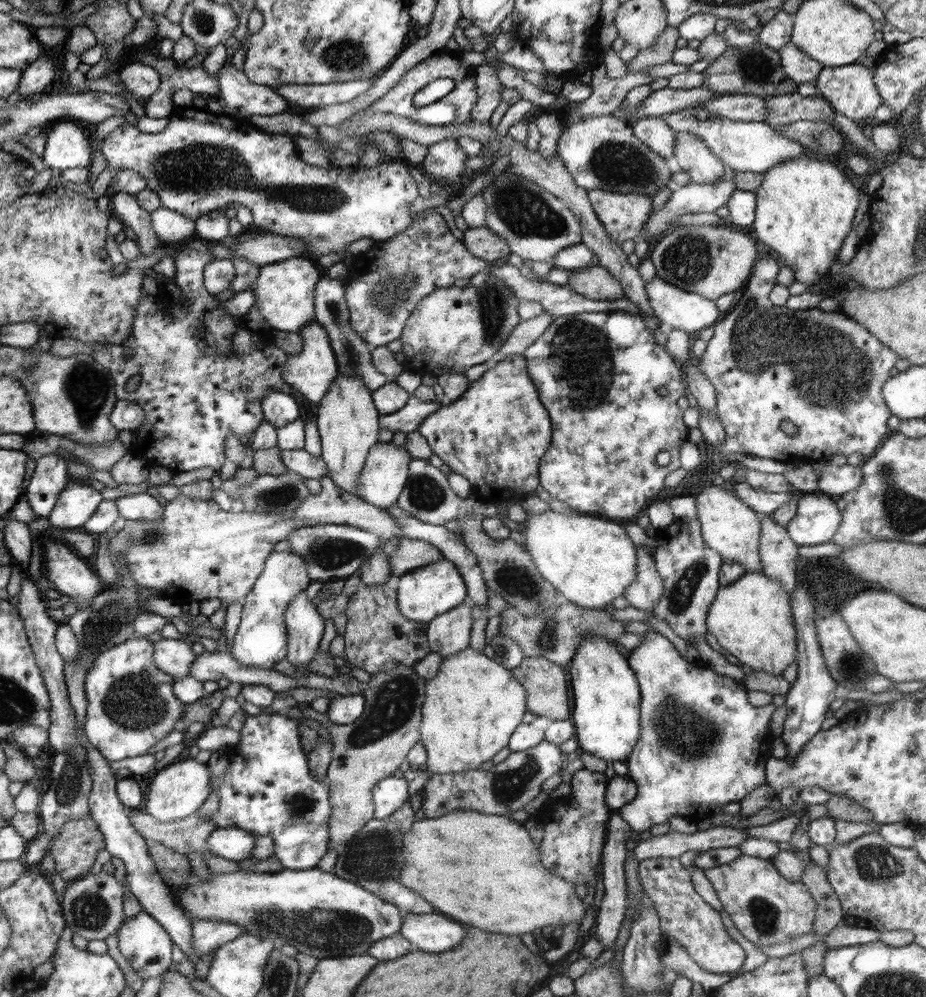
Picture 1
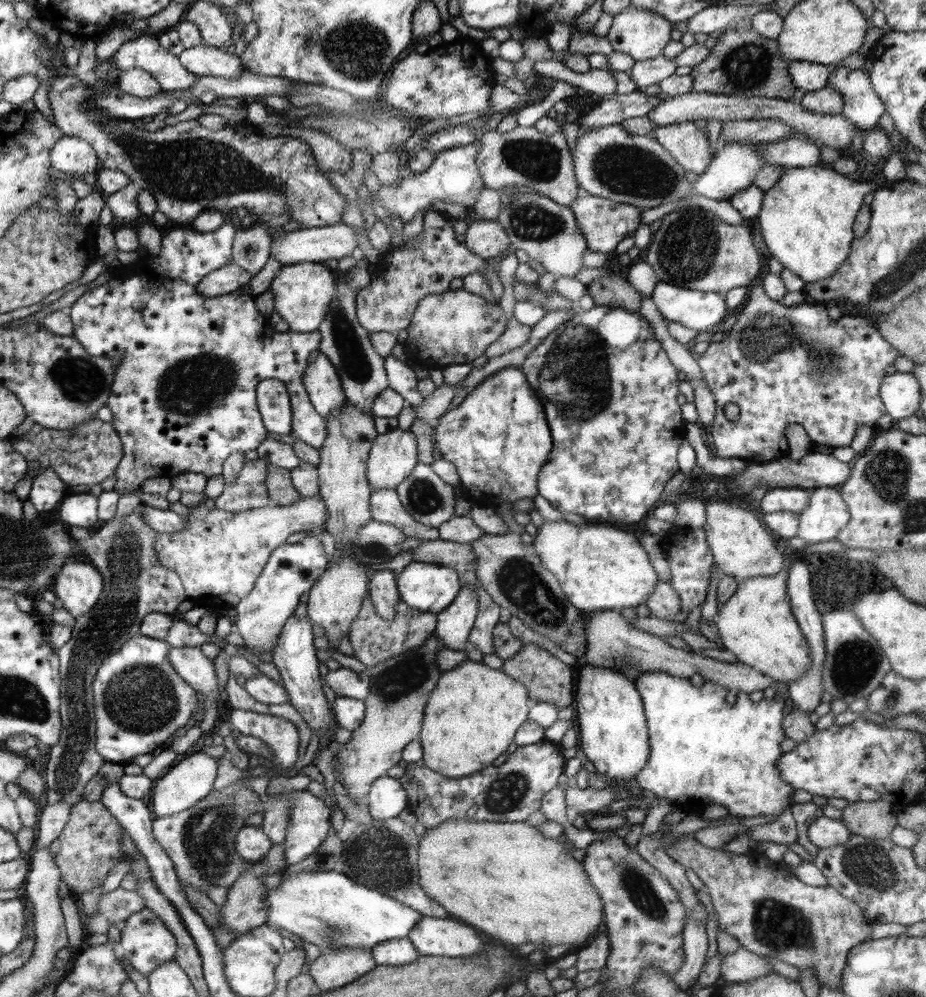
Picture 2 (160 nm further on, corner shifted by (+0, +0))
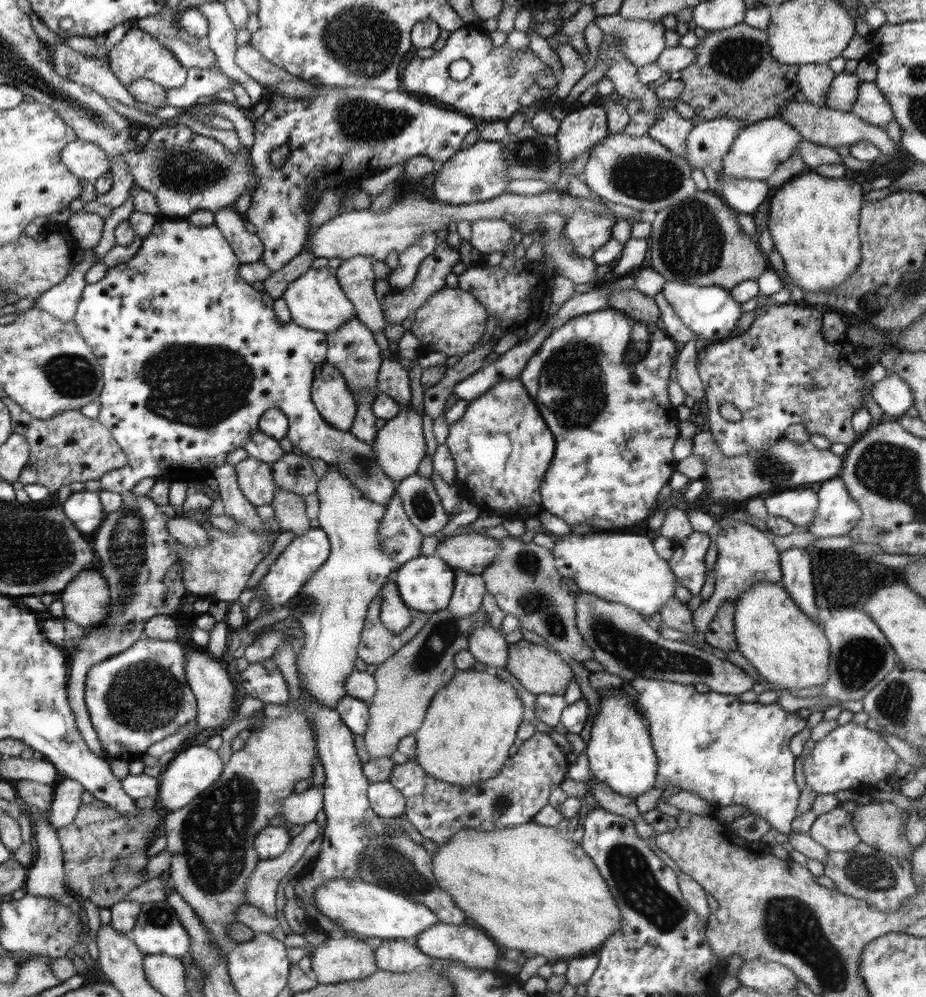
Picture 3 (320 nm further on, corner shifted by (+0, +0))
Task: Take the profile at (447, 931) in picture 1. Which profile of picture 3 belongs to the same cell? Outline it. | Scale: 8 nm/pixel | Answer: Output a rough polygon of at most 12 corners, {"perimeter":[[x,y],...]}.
{"perimeter":[[438,921],[413,939],[428,956],[495,970],[498,946],[480,930]]}

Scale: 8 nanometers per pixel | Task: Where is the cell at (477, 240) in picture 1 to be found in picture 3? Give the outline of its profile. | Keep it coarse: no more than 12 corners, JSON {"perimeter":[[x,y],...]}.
{"perimeter":[[503,220],[471,224],[470,243],[480,255],[506,253],[514,226]]}

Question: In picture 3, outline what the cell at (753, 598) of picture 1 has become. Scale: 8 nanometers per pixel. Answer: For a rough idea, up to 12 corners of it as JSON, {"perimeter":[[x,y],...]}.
{"perimeter":[[781,582],[739,596],[737,650],[790,693],[828,681],[822,623]]}

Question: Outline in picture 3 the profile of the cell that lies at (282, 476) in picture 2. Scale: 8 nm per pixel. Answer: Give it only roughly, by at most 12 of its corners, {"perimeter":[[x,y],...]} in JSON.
{"perimeter":[[276,487],[271,505],[281,532],[310,528],[306,497]]}

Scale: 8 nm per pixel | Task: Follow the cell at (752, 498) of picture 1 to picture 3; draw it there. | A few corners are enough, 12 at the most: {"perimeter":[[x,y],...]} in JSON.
{"perimeter":[[810,486],[764,497],[769,516],[806,531],[819,498]]}

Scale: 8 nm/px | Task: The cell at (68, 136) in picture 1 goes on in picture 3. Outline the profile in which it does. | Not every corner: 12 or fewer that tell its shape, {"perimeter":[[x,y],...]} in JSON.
{"perimeter":[[80,138],[63,148],[62,160],[83,182],[111,168],[105,149]]}

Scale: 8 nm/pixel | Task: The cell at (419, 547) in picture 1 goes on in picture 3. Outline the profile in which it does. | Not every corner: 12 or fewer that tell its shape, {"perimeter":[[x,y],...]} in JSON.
{"perimeter":[[457,532],[435,555],[455,571],[481,575],[501,540]]}

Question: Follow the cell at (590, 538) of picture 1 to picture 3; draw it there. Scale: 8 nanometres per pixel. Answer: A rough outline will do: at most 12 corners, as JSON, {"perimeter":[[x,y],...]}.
{"perimeter":[[652,536],[555,538],[571,593],[649,619],[677,578]]}

